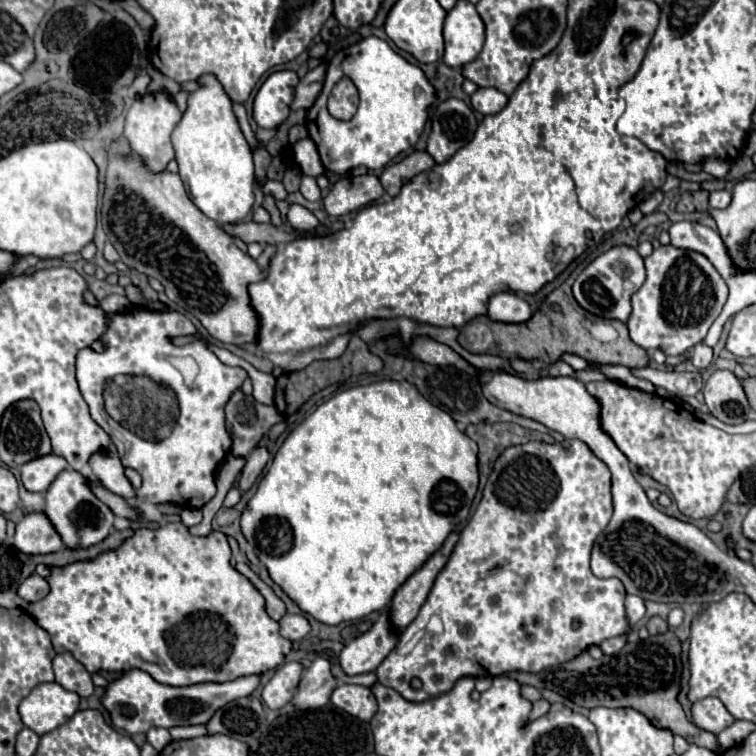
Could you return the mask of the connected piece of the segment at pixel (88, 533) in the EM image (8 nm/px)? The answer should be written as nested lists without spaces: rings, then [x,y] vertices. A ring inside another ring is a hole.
[[[64,469],[54,479],[50,489],[46,491],[44,513],[48,515],[52,525],[56,525],[56,531],[60,533],[62,541],[72,547],[90,547],[100,543],[112,531],[114,523],[114,513],[110,511],[110,507],[106,507],[100,499],[96,499],[96,495],[88,485],[88,479],[74,469]]]

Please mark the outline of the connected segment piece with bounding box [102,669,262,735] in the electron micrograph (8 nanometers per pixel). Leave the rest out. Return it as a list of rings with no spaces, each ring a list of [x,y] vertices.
[[[130,669],[120,675],[120,679],[108,683],[102,705],[112,715],[110,723],[114,729],[122,729],[126,733],[146,733],[150,727],[174,727],[174,725],[196,725],[206,723],[208,717],[220,707],[224,707],[228,701],[234,701],[236,697],[250,695],[260,685],[262,675],[244,675],[234,681],[224,683],[198,683],[198,685],[186,685],[186,687],[170,687],[154,681],[148,673],[140,669]]]

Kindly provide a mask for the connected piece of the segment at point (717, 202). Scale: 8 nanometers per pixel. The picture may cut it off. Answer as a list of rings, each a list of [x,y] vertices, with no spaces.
[[[714,191],[714,193],[710,193],[710,207],[726,209],[730,203],[732,203],[732,193],[730,191]]]

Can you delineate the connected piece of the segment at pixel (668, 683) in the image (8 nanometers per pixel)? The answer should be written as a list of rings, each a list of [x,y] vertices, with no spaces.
[[[666,631],[662,635],[648,637],[646,641],[628,643],[618,655],[592,659],[588,653],[582,653],[580,657],[556,665],[550,669],[544,669],[540,673],[522,673],[514,671],[504,677],[516,679],[520,685],[532,685],[536,689],[550,689],[556,691],[562,697],[568,697],[580,707],[592,709],[598,705],[604,707],[632,707],[646,715],[656,727],[670,729],[674,735],[684,737],[688,743],[706,747],[706,749],[718,749],[718,739],[712,733],[704,733],[696,729],[692,721],[686,719],[680,703],[676,701],[678,683],[680,683],[680,639],[674,631]]]

